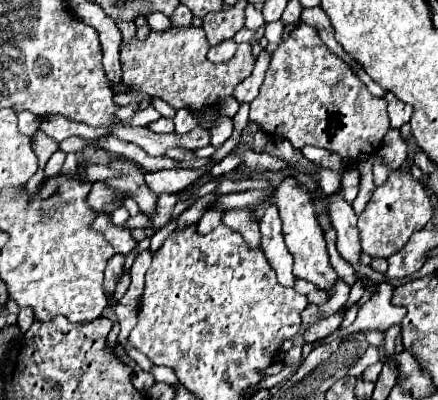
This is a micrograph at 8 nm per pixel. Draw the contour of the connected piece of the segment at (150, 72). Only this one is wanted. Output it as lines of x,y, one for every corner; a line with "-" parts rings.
170,27
166,31
150,31
146,39
132,39
130,43
120,43
120,63
122,63
122,83
128,89
136,89
142,93
148,93
152,97
160,97
166,101
172,109
190,109
194,113
200,113
208,107
216,107
222,97
232,95
234,87
242,83
246,77
250,77
254,69
254,57
250,43
241,43
237,46
236,55
224,63
210,63
206,59
208,53
208,41
202,27

